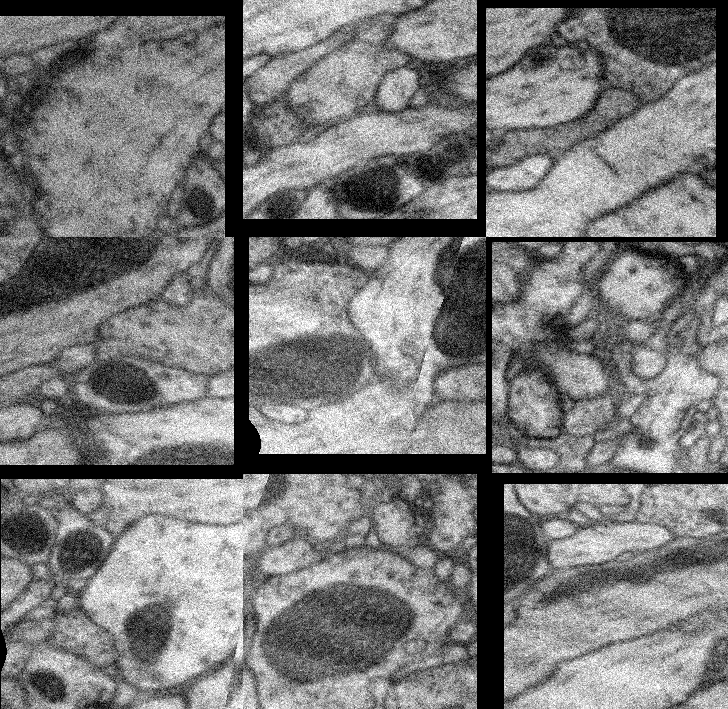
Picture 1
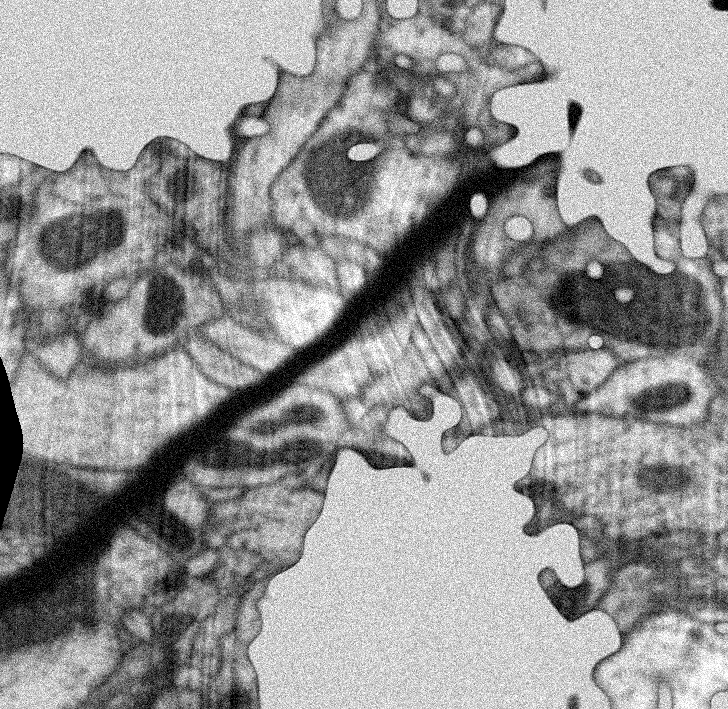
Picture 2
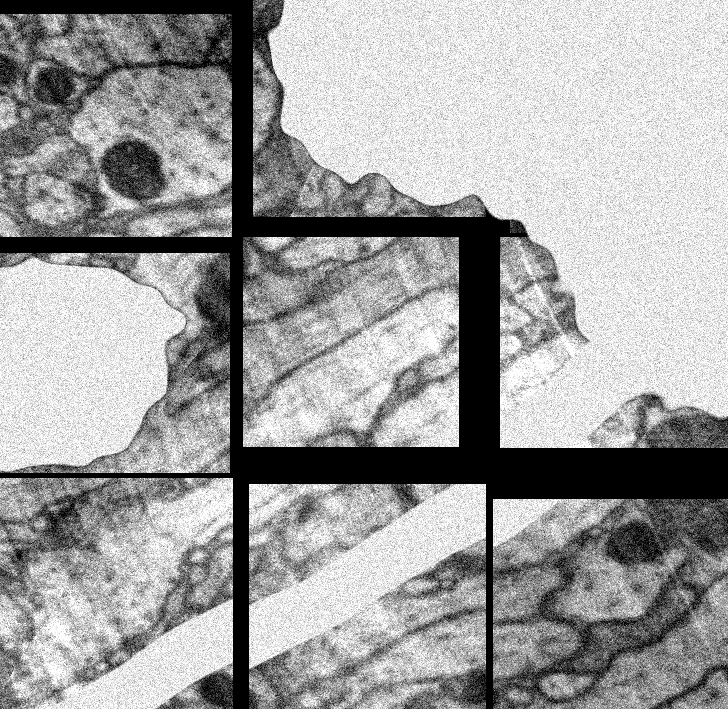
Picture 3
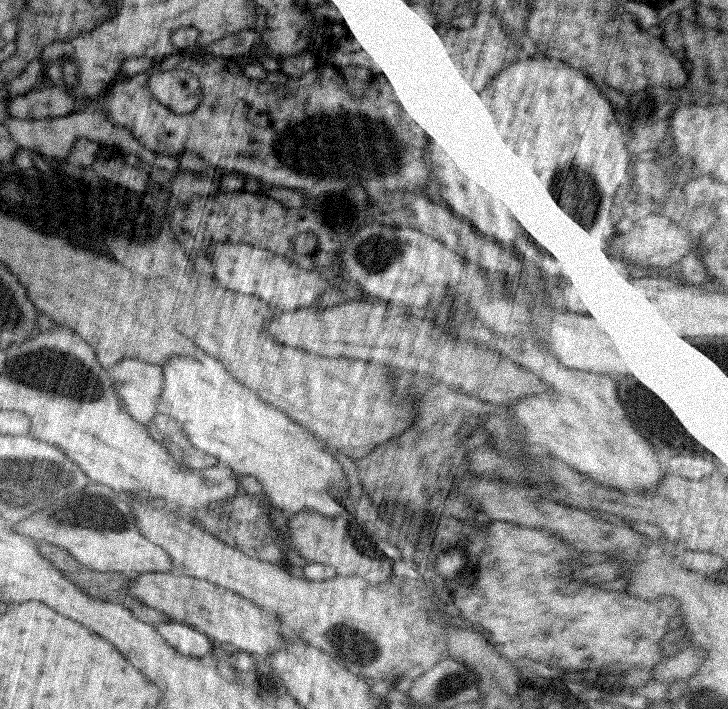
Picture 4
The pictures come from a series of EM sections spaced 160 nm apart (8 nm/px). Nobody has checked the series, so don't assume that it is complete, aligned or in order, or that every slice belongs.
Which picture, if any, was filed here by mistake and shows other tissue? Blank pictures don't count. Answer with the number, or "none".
none

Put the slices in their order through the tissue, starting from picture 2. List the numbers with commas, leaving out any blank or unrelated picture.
2, 1, 3, 4

